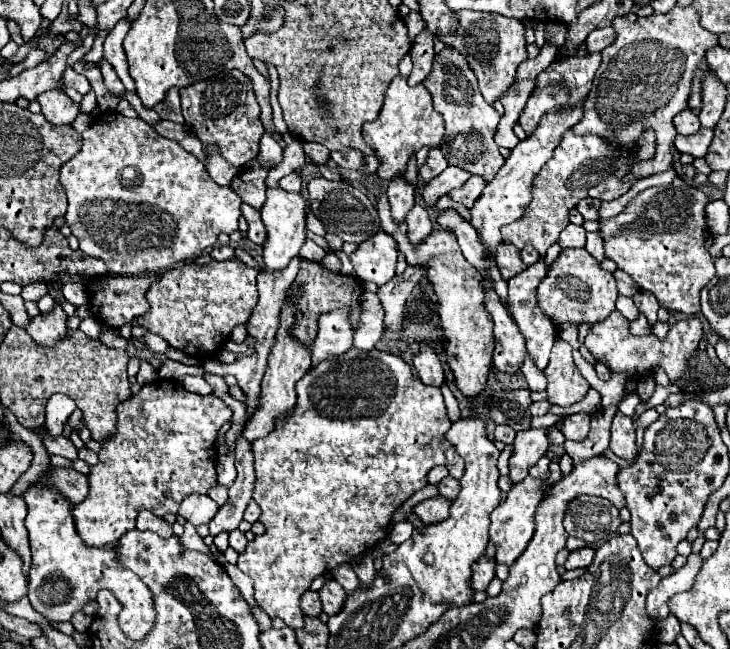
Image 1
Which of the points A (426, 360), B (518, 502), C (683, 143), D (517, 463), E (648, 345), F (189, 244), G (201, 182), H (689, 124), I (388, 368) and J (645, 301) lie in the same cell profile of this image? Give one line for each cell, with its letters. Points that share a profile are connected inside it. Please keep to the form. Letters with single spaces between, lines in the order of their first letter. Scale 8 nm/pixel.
A
B
C
D
E
F G
H
I
J

